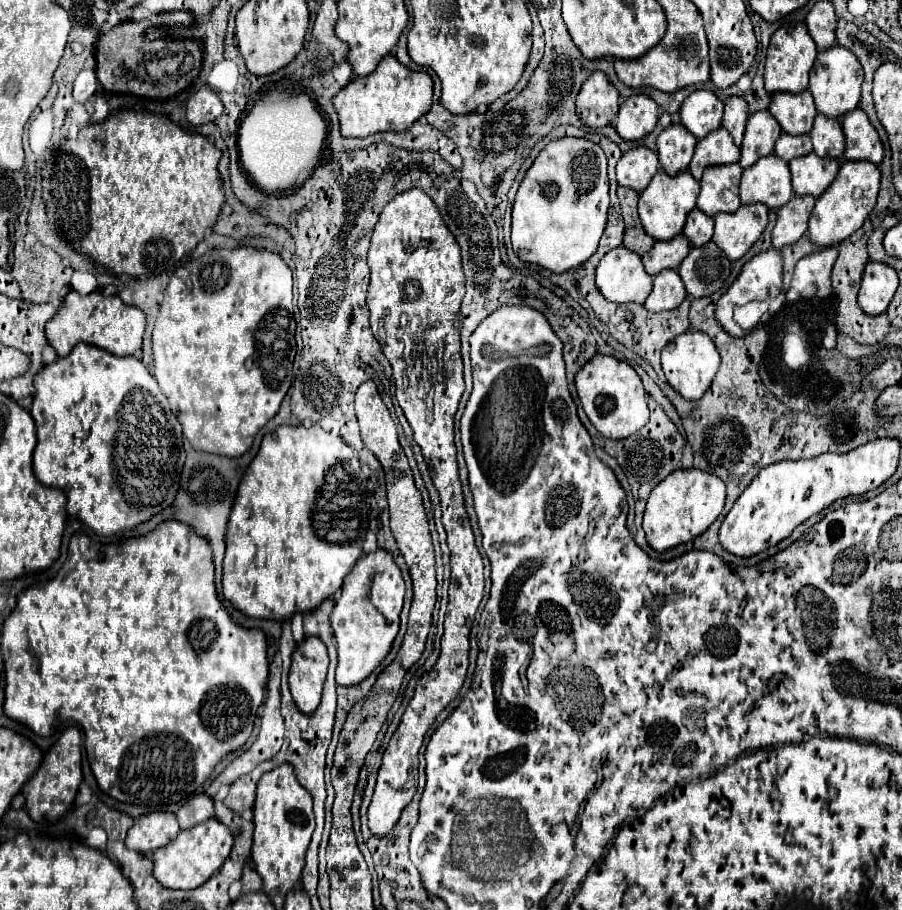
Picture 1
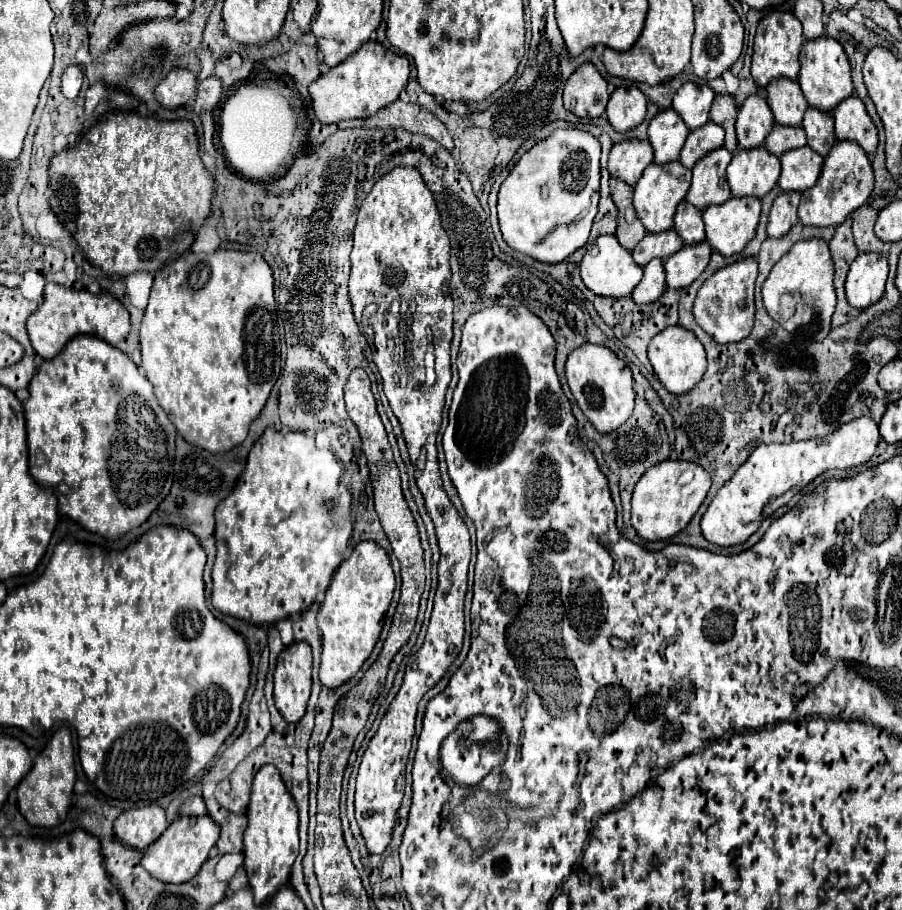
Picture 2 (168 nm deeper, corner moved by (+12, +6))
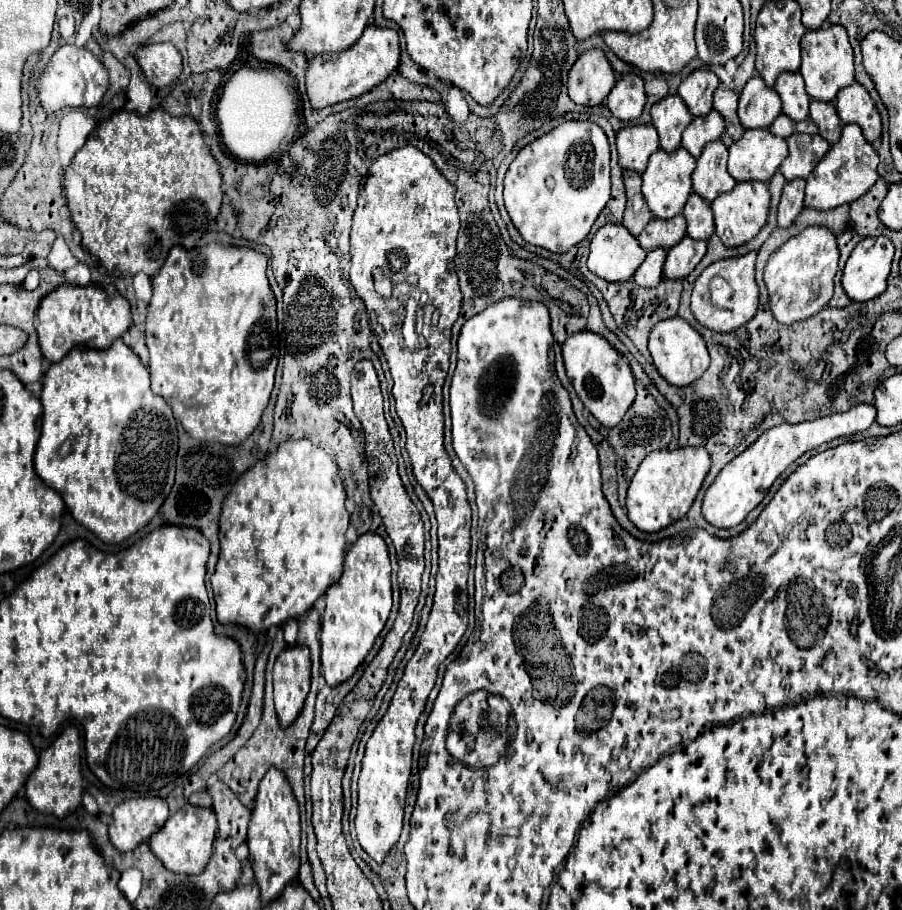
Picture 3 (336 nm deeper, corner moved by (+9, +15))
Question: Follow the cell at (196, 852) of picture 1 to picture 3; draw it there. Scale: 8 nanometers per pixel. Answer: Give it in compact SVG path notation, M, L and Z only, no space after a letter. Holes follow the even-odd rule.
M191 804L183 806L177 814L169 816L167 824L151 836L149 846L163 866L177 874L201 874L213 856L213 842L217 834L217 818L211 808L195 808Z

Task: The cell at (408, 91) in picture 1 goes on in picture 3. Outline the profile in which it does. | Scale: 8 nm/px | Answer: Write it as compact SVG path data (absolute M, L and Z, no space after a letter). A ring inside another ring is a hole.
M367 26L361 38L347 50L335 54L323 54L309 60L305 72L305 86L309 102L315 110L333 106L343 100L357 98L383 82L399 66L399 34L391 28Z

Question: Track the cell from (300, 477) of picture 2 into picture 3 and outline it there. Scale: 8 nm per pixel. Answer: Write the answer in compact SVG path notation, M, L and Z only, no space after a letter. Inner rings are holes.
M307 438L283 442L263 462L249 468L225 498L219 530L221 554L217 570L211 576L217 620L259 634L309 612L315 600L341 578L347 526L349 512L345 508L345 486L333 458Z

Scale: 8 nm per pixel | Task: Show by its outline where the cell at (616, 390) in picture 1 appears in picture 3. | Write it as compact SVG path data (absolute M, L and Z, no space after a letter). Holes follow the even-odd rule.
M583 330L575 336L569 336L567 344L563 344L563 360L567 378L571 380L585 408L603 426L619 424L619 420L623 420L625 412L635 400L635 378L631 374L627 358L621 352L617 352L603 336Z

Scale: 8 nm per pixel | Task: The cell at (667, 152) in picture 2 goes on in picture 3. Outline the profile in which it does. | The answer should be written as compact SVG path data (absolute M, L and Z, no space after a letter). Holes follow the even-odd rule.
M673 94L673 96L661 98L659 102L653 104L651 118L653 118L653 126L659 132L661 148L667 152L673 152L679 148L681 134L693 116L691 116L689 108L685 106L685 102L681 100L681 96Z

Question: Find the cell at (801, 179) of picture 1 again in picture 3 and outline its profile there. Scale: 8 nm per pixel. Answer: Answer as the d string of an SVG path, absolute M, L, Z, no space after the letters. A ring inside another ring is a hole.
M795 134L787 138L789 144L789 156L781 164L781 174L785 180L795 180L795 178L807 178L815 164L827 154L829 144L823 140L819 134L817 136L807 136L807 134Z

